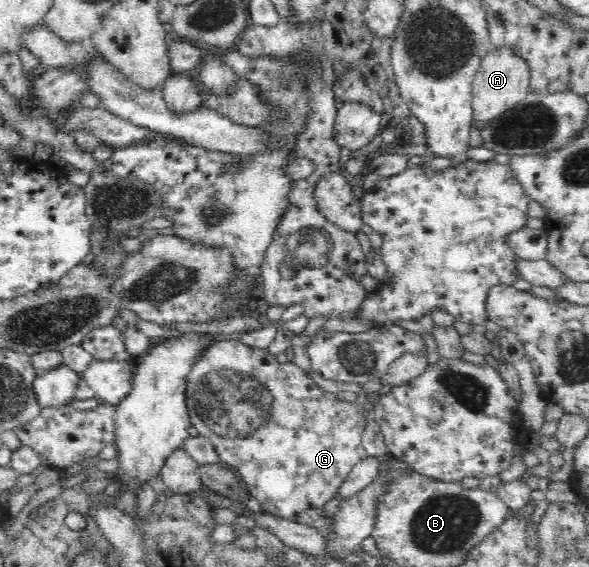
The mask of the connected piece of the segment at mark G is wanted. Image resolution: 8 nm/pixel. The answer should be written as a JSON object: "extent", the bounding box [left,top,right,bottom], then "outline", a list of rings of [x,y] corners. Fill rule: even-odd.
{"extent":[187,339,369,543],"outline":[[[222,339],[213,344],[212,347],[206,350],[204,357],[202,357],[198,364],[192,368],[187,388],[187,404],[189,405],[189,415],[191,416],[191,424],[198,430],[200,436],[207,438],[214,445],[216,455],[220,463],[232,466],[236,470],[237,476],[246,484],[247,490],[257,498],[261,503],[261,508],[265,512],[270,512],[274,516],[291,520],[296,523],[305,524],[318,531],[318,535],[326,539],[326,542],[332,543],[337,539],[337,532],[335,532],[334,516],[329,519],[324,512],[324,506],[336,496],[339,492],[342,483],[345,482],[346,477],[350,474],[352,467],[364,460],[368,453],[362,442],[362,435],[364,426],[367,424],[369,415],[363,411],[358,403],[349,401],[340,401],[336,394],[320,389],[309,374],[304,372],[296,363],[286,362],[280,363],[275,356],[272,356],[267,349],[255,348],[243,344],[240,340],[226,340]]]}

